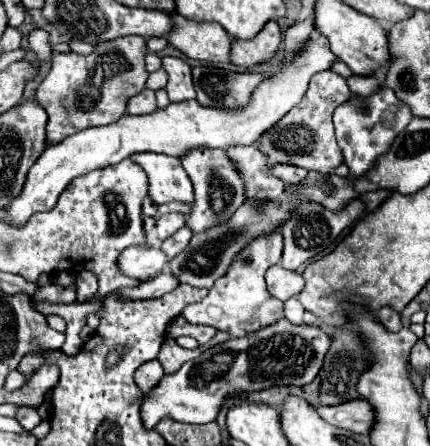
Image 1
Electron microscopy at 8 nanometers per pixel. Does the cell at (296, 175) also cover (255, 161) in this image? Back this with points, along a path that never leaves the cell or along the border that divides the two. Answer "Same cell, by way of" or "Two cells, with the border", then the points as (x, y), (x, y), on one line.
Two cells, with the border (271, 170), (271, 174), (273, 176), (279, 177), (279, 180), (282, 180), (288, 187)

